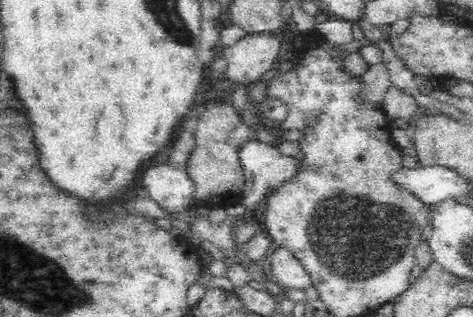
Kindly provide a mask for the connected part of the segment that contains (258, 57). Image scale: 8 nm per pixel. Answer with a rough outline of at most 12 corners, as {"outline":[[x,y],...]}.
{"outline":[[251,33],[224,47],[224,79],[252,86],[276,66],[283,40]]}

